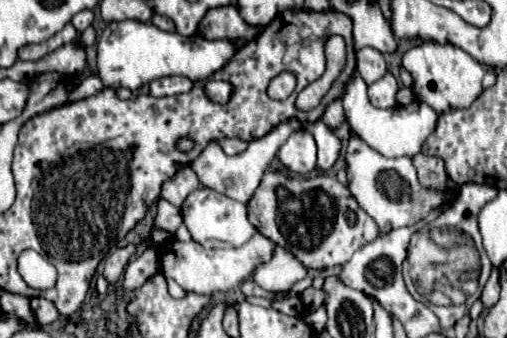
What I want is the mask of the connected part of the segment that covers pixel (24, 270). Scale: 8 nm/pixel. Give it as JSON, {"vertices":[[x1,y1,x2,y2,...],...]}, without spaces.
{"vertices":[[25,250,19,256,19,274,37,290,49,290,57,282,57,268,35,250]]}

